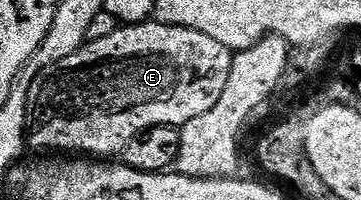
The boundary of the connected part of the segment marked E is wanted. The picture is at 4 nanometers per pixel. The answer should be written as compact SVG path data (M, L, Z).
M154 19L141 25L115 27L108 37L88 40L64 61L55 62L30 86L26 144L35 149L60 149L63 155L118 158L124 145L146 129L162 125L182 127L189 119L205 115L221 99L229 83L232 60L232 50L189 27L160 25Z

